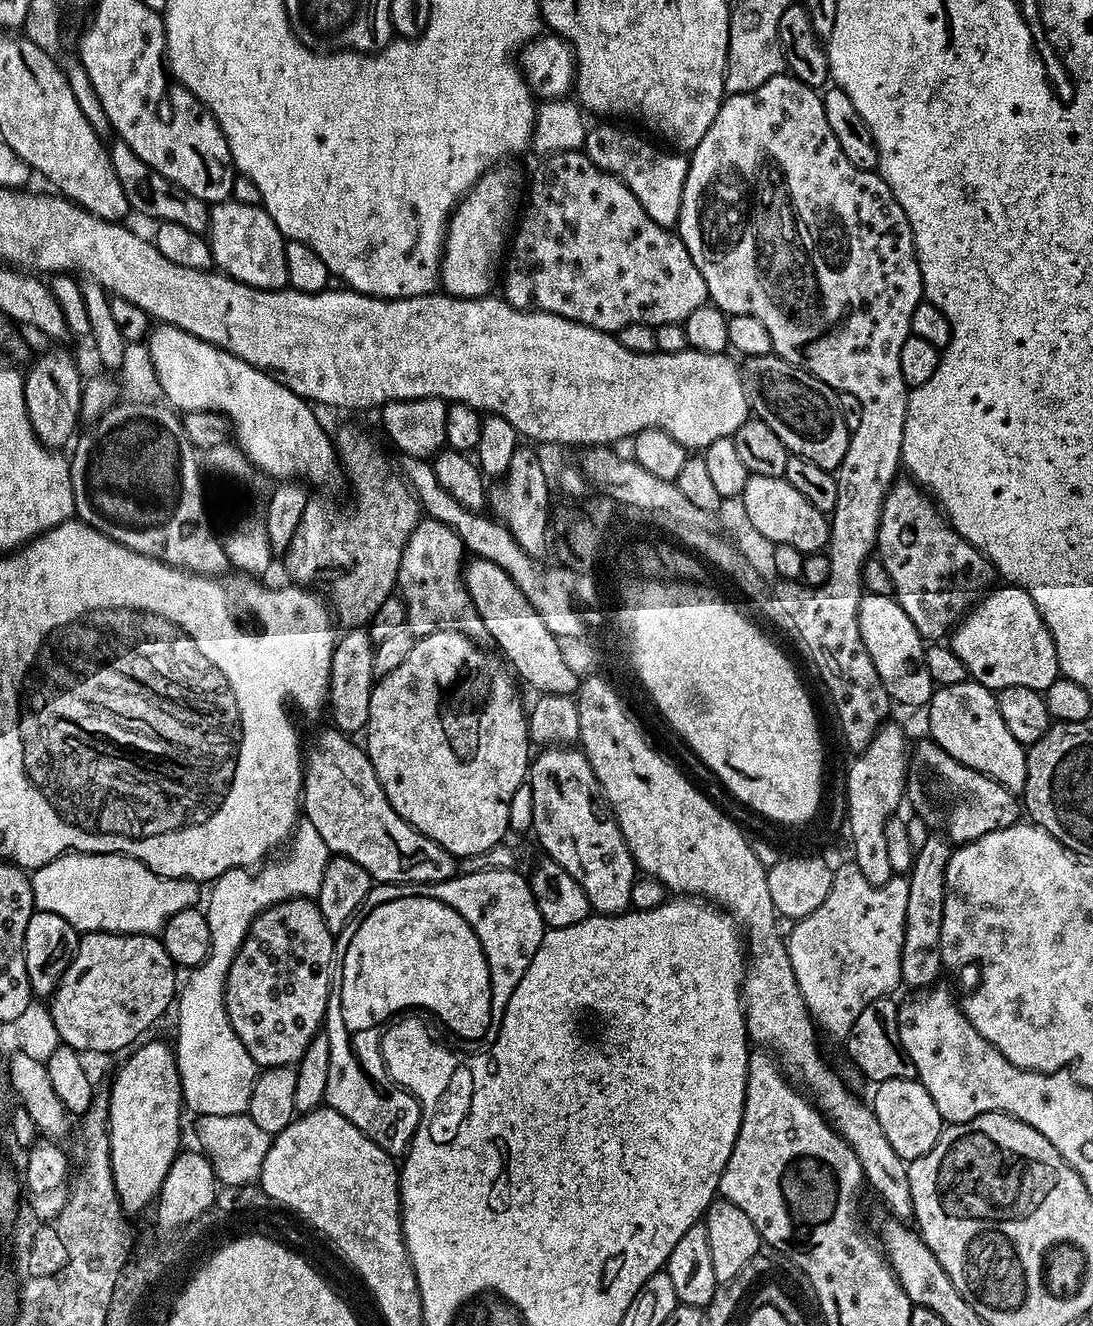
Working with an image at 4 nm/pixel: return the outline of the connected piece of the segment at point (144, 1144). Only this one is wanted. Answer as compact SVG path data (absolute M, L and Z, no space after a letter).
M160 1040L149 1044L141 1043L127 1053L128 1061L116 1072L112 1080L112 1089L106 1092L108 1097L108 1153L112 1163L112 1177L120 1205L125 1213L140 1212L151 1205L160 1194L160 1187L166 1178L166 1172L174 1162L176 1153L181 1151L180 1112L184 1095L180 1092L180 1075L176 1065L176 1054Z

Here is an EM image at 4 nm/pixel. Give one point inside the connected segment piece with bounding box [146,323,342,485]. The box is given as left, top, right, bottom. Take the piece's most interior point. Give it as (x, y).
(278, 431)

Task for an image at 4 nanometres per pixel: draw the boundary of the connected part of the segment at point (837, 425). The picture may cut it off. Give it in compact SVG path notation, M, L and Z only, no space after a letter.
M778 355L749 356L739 365L740 377L746 390L748 407L755 419L766 422L793 456L801 456L818 466L835 470L842 462L848 449L849 431L846 422L842 422L842 410L838 410L838 393L830 385L811 376L806 370L795 368Z

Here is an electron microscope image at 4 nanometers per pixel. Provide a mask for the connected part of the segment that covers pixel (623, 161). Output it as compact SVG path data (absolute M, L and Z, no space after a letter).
M600 122L597 128L588 128L582 149L584 155L590 158L590 162L594 162L594 166L609 172L611 176L617 176L634 194L634 198L642 202L642 210L646 210L646 214L650 214L658 226L671 229L680 218L689 157L659 143L651 144L638 133L615 128L612 124L615 123Z

